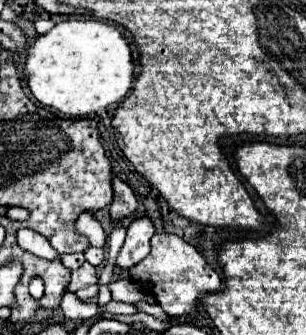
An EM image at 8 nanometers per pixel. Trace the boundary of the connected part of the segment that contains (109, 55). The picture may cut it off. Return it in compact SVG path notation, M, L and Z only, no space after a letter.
M63 20L27 50L25 78L33 96L71 118L85 118L109 104L119 104L133 84L129 42L111 24L99 20Z

